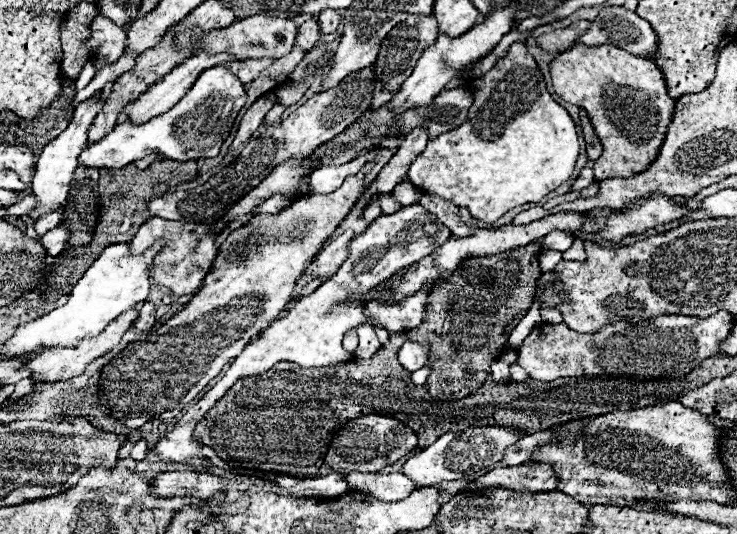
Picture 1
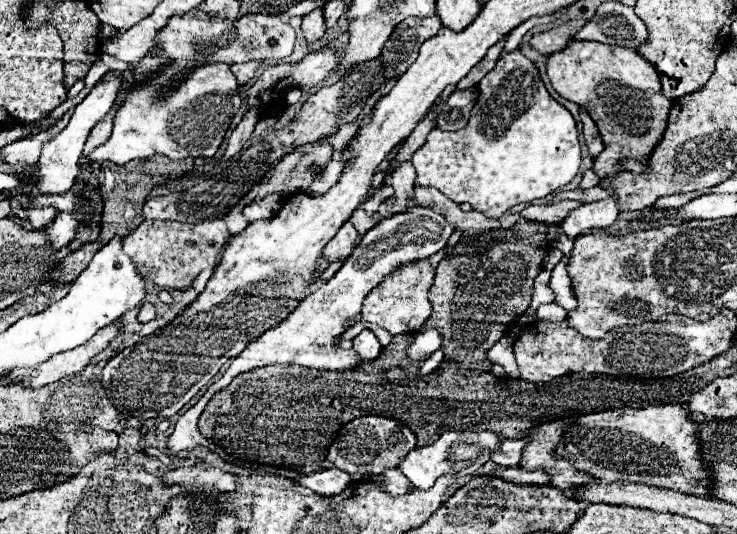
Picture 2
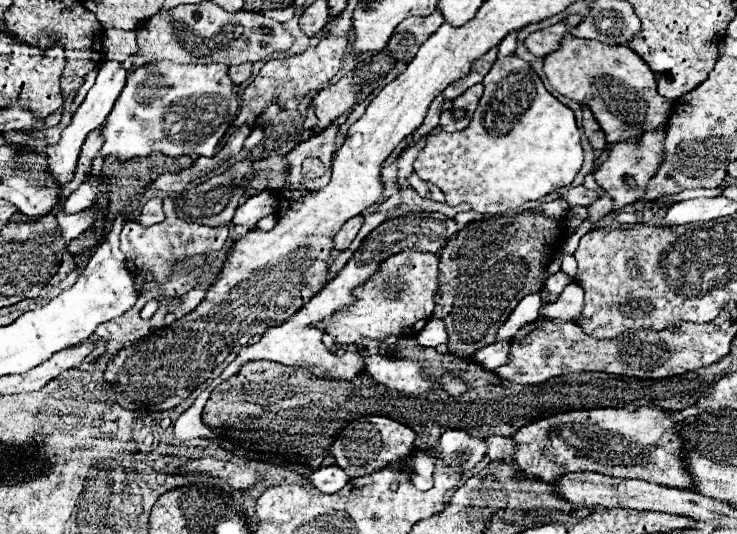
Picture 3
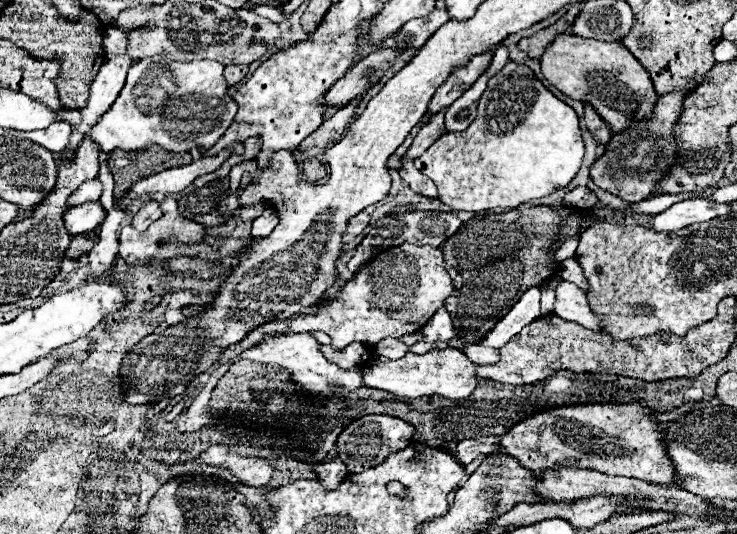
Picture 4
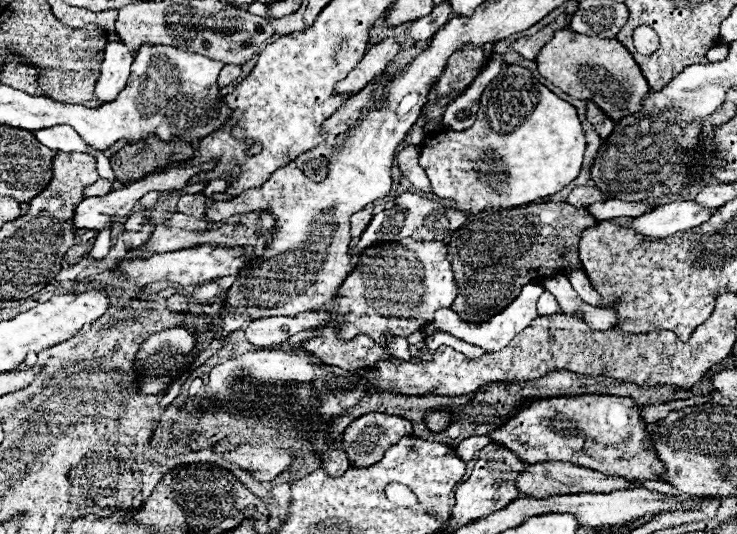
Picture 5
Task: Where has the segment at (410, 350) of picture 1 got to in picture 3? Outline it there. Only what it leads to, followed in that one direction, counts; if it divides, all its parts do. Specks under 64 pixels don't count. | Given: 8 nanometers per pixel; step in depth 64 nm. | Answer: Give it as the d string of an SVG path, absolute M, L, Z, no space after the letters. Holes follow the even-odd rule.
M430 320L422 328L422 332L416 336L416 340L422 348L436 348L440 344L446 344L448 338L446 338L446 328L444 328L442 320Z

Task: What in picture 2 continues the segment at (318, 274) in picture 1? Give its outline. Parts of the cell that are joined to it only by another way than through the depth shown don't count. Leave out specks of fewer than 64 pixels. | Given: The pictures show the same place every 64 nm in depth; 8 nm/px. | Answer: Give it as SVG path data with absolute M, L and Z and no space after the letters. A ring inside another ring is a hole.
M346 222L338 234L330 240L330 244L326 244L324 252L322 252L322 258L326 260L326 264L332 264L332 262L338 262L338 260L346 260L354 248L358 240L358 232L354 230L354 226L350 222Z

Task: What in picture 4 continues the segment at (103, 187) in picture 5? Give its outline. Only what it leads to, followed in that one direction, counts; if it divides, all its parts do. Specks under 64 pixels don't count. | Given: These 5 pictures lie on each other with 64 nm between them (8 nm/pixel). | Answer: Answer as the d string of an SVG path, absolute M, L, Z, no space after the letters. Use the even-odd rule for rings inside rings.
M92 180L92 182L84 182L72 196L70 196L70 208L84 204L86 200L100 200L102 194L102 182L100 180Z

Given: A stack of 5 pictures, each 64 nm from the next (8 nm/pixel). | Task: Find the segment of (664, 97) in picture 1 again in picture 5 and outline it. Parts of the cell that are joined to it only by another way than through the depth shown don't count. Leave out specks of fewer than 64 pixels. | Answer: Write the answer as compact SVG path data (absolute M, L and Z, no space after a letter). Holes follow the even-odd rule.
M558 30L542 48L536 62L540 74L548 82L572 98L592 100L616 124L622 122L622 118L638 112L638 108L642 108L642 96L652 92L632 54L618 40L600 40L576 34L572 30Z

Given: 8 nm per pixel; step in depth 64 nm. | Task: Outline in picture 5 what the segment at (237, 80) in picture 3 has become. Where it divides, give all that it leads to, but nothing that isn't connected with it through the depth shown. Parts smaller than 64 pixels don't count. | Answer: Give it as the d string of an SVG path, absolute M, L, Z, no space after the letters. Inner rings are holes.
M226 64L224 68L222 68L222 72L220 72L220 78L218 78L218 84L224 88L224 86L228 86L228 84L232 84L238 76L242 74L242 68L238 66L238 64Z

